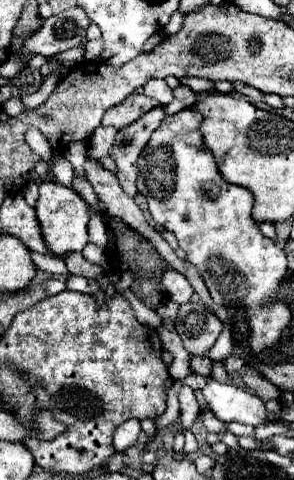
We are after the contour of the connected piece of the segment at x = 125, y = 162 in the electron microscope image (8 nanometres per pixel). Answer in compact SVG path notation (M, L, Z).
M154 107L146 115L142 115L136 123L124 127L116 135L116 143L112 145L112 159L116 163L116 179L120 181L126 195L136 195L136 159L146 147L152 131L160 127L164 121L162 107Z

